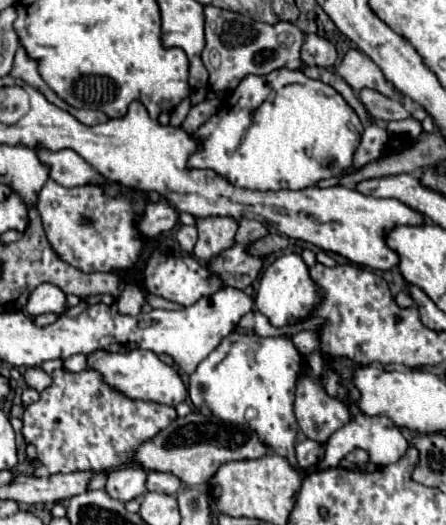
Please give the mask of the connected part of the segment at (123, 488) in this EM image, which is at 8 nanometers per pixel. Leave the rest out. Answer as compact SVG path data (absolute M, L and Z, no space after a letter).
M125 469L125 471L113 471L107 477L107 493L115 499L121 501L131 501L137 497L143 497L147 493L147 473L145 471L135 471L135 469Z

